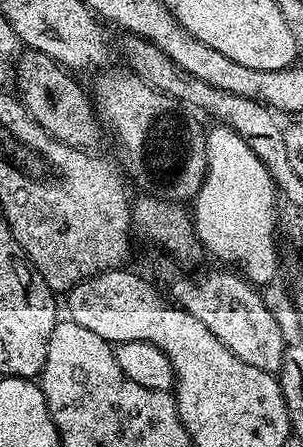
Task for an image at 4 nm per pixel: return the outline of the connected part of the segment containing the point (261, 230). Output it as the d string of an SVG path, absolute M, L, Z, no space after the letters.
M215 124L214 130L206 133L206 178L200 190L192 198L194 234L200 239L203 250L222 261L238 261L237 272L255 287L265 287L278 277L278 201L280 192L269 174L268 168L249 141L234 128Z

